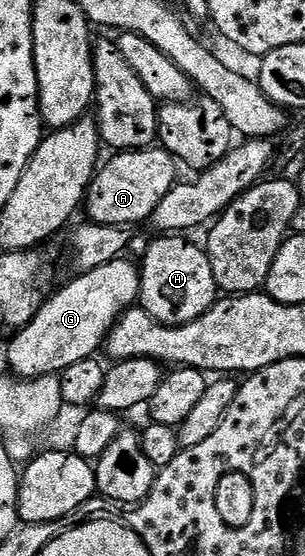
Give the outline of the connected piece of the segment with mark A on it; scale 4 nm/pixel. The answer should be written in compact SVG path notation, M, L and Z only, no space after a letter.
M150 147L148 149L131 149L117 151L112 154L109 162L102 164L93 175L93 182L89 185L89 191L85 194L83 202L84 212L89 212L88 220L95 225L119 225L122 227L134 227L142 221L148 222L149 217L159 207L159 199L171 191L171 187L178 184L177 169L179 162L167 152L164 147Z

